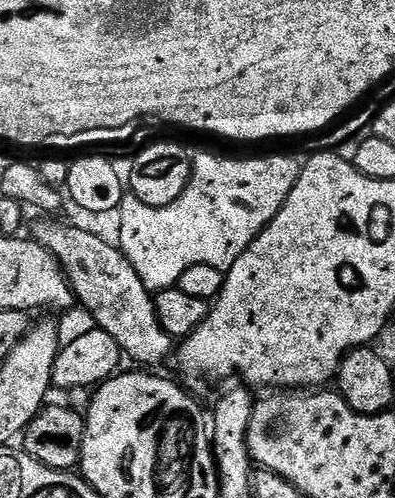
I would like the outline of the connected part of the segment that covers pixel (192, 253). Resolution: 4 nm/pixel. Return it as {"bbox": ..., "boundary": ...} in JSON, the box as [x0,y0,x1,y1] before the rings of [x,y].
{"bbox":[118,152,301,293],"boundary":[[[195,152],[191,179],[174,203],[151,208],[131,193],[124,195],[118,247],[151,293],[175,288],[190,267],[210,266],[228,272],[284,206],[301,168],[301,160],[290,155],[232,159]]]}

